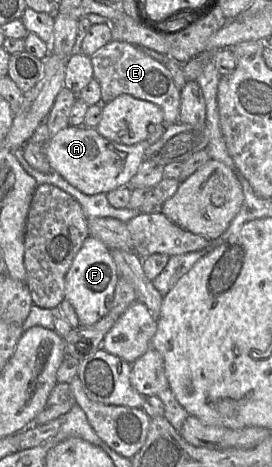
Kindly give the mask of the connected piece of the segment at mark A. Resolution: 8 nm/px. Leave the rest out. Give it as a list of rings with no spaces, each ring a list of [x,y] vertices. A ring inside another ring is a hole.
[[[69,125],[49,139],[45,144],[45,153],[53,171],[79,191],[94,195],[128,186],[150,145],[147,140],[133,145],[119,144],[104,138],[94,127]]]

